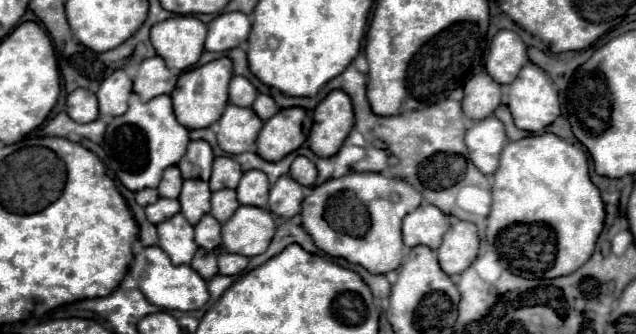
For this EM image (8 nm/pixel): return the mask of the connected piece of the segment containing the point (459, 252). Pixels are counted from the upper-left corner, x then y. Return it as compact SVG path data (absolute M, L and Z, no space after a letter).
M454 222L438 248L438 262L448 276L464 272L478 256L478 230L472 222Z

